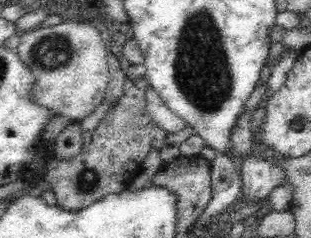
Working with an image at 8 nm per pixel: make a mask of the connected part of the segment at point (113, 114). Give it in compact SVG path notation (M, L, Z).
M130 76L125 80L123 92L115 99L114 104L110 105L103 117L94 131L92 141L83 143L82 150L78 154L74 154L68 160L45 162L42 178L50 184L51 191L55 194L55 206L64 210L78 211L100 201L106 194L120 193L129 188L152 149L156 148L160 152L166 146L170 146L167 139L171 133L159 129L152 121L145 107L145 92L134 85Z

